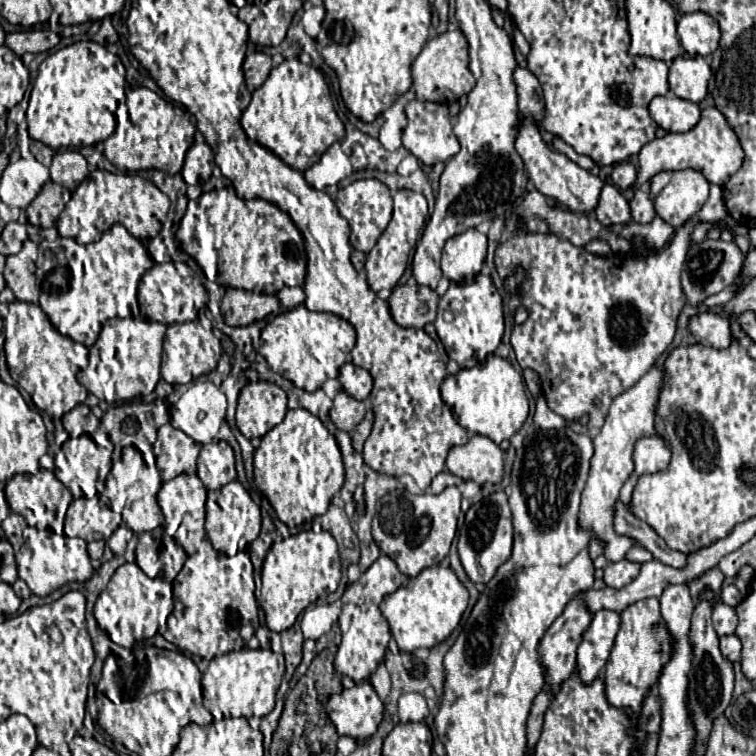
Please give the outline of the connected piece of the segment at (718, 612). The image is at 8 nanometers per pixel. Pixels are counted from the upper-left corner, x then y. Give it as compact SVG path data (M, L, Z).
M719 602L715 608L713 608L713 626L715 626L715 632L719 636L729 636L735 632L737 628L737 614L731 606Z

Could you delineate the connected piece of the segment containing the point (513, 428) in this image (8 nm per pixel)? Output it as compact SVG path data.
M489 354L483 364L463 368L457 374L449 374L441 384L441 398L451 406L457 422L471 434L485 434L493 442L501 444L511 438L525 422L529 414L529 400L525 396L525 380L511 366L509 360Z

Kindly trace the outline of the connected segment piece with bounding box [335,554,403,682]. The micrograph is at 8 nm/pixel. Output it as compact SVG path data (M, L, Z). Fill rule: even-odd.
M381 554L369 568L367 572L361 574L357 582L351 582L341 596L343 608L339 614L339 630L341 630L341 644L335 656L335 670L343 676L349 676L355 682L365 680L385 658L387 642L391 638L389 624L385 622L379 604L385 598L385 594L391 594L397 590L403 582L403 574L399 572L397 564L387 556Z

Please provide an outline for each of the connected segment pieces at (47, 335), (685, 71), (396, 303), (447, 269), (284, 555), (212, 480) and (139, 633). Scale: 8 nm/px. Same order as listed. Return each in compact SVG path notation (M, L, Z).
M11 302L9 304L9 314L5 316L5 358L7 358L7 366L9 366L9 374L11 378L25 390L29 392L33 404L47 412L53 418L59 418L63 414L67 414L69 410L73 410L77 404L83 404L87 398L87 390L77 382L77 372L81 370L81 366L87 366L87 348L81 346L79 342L73 342L71 338L65 338L61 334L57 334L57 330L53 330L53 324L49 322L49 318L45 318L45 312L29 302Z
M681 54L669 66L669 88L675 96L699 104L707 94L711 68L703 56Z
M415 282L397 286L387 304L393 320L403 328L423 328L427 322L435 320L439 296L427 286Z
M469 228L447 240L441 258L443 274L453 282L471 282L485 260L487 236Z
M303 530L289 538L273 542L269 548L263 572L261 572L261 608L265 612L267 628L273 632L283 632L295 624L295 618L321 596L337 590L341 580L341 560L337 542L329 532L315 534L313 530Z
M225 440L203 444L197 462L197 475L207 490L219 490L237 478L233 448Z
M123 564L115 570L107 588L99 594L95 602L95 618L115 644L131 648L133 642L153 638L157 634L157 612L161 590L163 590L161 578L151 580L137 564Z

